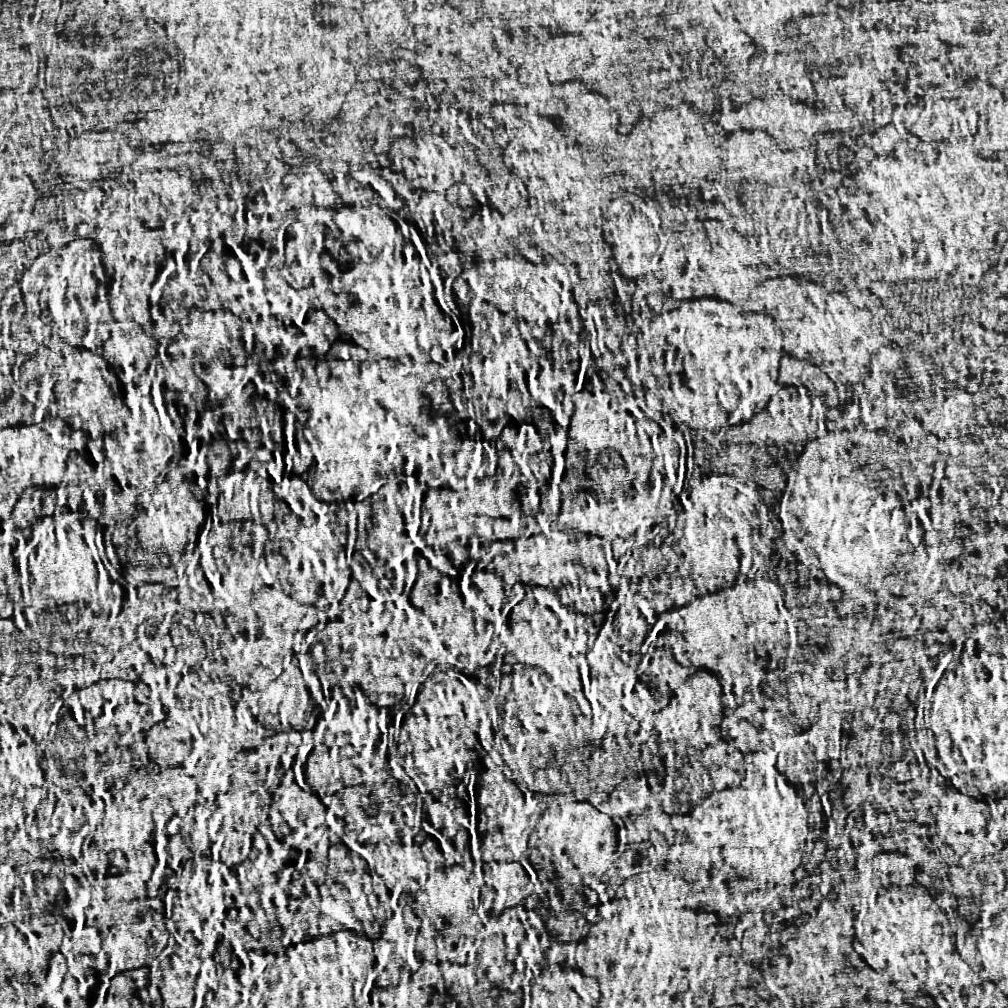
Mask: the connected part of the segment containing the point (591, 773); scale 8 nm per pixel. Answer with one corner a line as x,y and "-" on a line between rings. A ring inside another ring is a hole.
533,587
533,589
531,589
531,591
529,591
529,593
527,593
527,595
525,595
525,599
523,599
523,601
519,601
519,603
517,603
517,605
515,605
515,607
513,607
513,608
512,608
512,610
511,610
511,612
510,612
510,614
509,614
509,618
508,618
508,622
510,622
510,623
509,623
509,624
508,624
508,627
509,627
509,637
507,637
507,643
505,643
505,655
504,655
504,657
503,657
503,663
502,663
502,667
501,667
501,677
500,677
500,685
499,685
499,703
498,703
498,706
499,706
499,712
498,712
498,713
499,713
499,719
498,719
498,728
499,728
499,729
498,729
498,733
499,733
499,735
500,735
500,737
501,737
501,738
500,738
500,739
501,739
501,751
502,751
502,755
503,755
503,759
505,759
505,763
507,763
507,767
509,767
509,769
511,769
511,771
513,771
513,777
514,777
514,779
515,779
515,781
516,781
516,782
517,782
517,783
518,783
518,784
519,784
519,785
520,785
520,786
523,786
523,787
525,787
525,788
527,788
527,789
529,789
529,791
532,791
532,792
533,792
533,793
545,793
545,795
551,795
551,793
569,793
569,795
573,795
573,797
575,797
575,799
587,799
587,795
589,795
589,793
593,793
593,791
595,791
595,789
603,789
603,791
609,791
609,789
613,789
613,787
615,787
615,785
617,785
617,783
619,783
619,781
623,781
623,779
625,779
625,777
627,777
627,773
625,773
625,771
627,771
627,767
629,767
629,765
631,765
631,761
633,761
633,757
635,757
635,753
637,753
637,749
639,749
639,745
641,745
641,744
644,744
644,743
645,743
645,742
646,742
646,741
647,741
647,740
648,740
648,737
649,737
649,736
650,736
650,731
651,731
651,725
653,725
653,719
654,719
654,717
655,717
655,713
654,713
654,712
655,712
655,702
654,702
654,699
653,699
653,696
652,696
652,694
651,694
651,692
650,692
650,689
649,689
649,687
648,687
648,685
647,685
647,684
646,684
646,683
642,683
642,681
641,681
641,680
640,680
640,677
641,677
641,675
642,675
642,674
644,674
644,671
645,671
645,669
646,669
646,668
647,668
647,666
648,666
648,665
649,665
649,662
650,662
650,658
651,658
651,657
648,657
648,656
643,656
643,655
645,655
645,654
629,654
629,653
625,653
625,652
624,652
624,651
623,651
623,650
622,650
622,649
621,649
621,648
620,648
620,647
619,647
619,646
618,646
618,645
617,645
617,643
615,643
615,639
613,639
613,626
612,626
612,628
605,628
605,629
604,629
604,628
601,628
601,626
604,626
604,624
605,624
605,620
608,620
608,618
606,618
606,617
604,617
604,622
603,622
603,624
602,624
602,625
599,625
599,626
597,626
597,625
596,625
596,624
595,624
595,623
594,623
594,622
593,622
593,620
592,620
592,618
591,618
591,617
581,617
581,615
579,615
579,613
575,613
575,611
571,611
571,609
567,609
567,607
565,607
565,605
563,605
563,603
561,603
561,601
559,601
559,599
557,599
557,597
555,597
555,593
553,593
553,591
547,591
547,587
-
609,657
611,657
611,659
613,659
613,661
611,661
611,669
607,669
607,659
609,659

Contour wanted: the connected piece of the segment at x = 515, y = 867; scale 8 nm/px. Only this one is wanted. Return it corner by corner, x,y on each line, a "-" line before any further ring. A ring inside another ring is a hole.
519,861
483,863
483,873
489,879
489,885
481,891
481,907
487,913
511,909
533,893
533,883

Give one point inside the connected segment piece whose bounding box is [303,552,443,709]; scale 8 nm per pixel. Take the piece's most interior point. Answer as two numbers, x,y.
375,638

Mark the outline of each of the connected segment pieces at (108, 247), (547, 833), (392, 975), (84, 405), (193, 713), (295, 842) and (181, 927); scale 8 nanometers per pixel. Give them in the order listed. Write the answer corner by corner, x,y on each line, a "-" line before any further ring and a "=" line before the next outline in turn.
119,207
111,211
97,229
97,239
105,259
111,265
107,299
105,299
111,315
115,317
115,321
133,321
135,325
143,327
143,333
155,343
155,349
163,353
173,335
183,325
187,325
193,319
199,319
205,313
203,299
209,295
211,285
199,269
199,259
209,249
207,241
203,237
197,237
185,213
171,215
159,229
149,229
137,219
137,215
129,207
=
567,799
561,803
551,803
541,811
529,837
527,851
539,867
557,875
561,881
591,881
603,875
619,857
617,825
607,811
601,811
587,801
=
397,905
389,917
385,919
383,935
381,939
373,945
375,955
377,955
377,967
375,967
375,983
379,987
391,987
399,981
401,975
415,971
419,965
419,955
415,951
415,939
419,933
419,919
407,905
=
77,347
61,357
55,385
55,405
57,417
63,419
63,423
67,423
71,429
83,431
89,437
111,433
123,423
123,385
103,357
99,357
95,351
=
189,671
175,685
175,695
165,719
145,733
145,749
159,767
179,767
195,783
203,799
215,799
229,789
235,755
263,743
263,725
253,717
239,693
229,689
219,677
=
294,765
283,773
279,785
273,791
269,827
275,833
275,837
289,849
301,853
327,855
327,851
335,847
335,843
339,843
339,839
345,834
344,815
341,795
313,795
305,783
304,768
=
195,857
175,873
171,887
165,893
165,905
169,905
167,919
173,937
189,955
213,955
223,933
223,919
227,911
235,905
227,887
229,877
231,871
223,863
213,861
209,857

